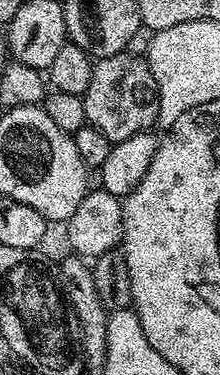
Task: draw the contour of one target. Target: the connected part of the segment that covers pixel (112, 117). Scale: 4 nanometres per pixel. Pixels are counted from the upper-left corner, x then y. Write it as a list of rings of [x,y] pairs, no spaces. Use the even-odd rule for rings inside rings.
[[[121,53],[95,60],[90,85],[82,98],[88,118],[87,126],[98,129],[98,133],[102,133],[102,137],[112,144],[126,141],[126,137],[134,137],[143,131],[152,131],[157,126],[159,97],[151,69],[143,58]]]

